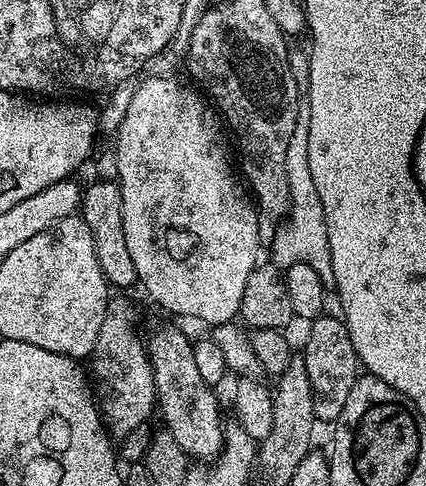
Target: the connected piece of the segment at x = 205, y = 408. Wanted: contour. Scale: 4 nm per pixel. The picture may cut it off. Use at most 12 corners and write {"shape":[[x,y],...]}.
{"shape":[[177,326],[147,338],[156,409],[193,460],[225,445],[214,387]]}

